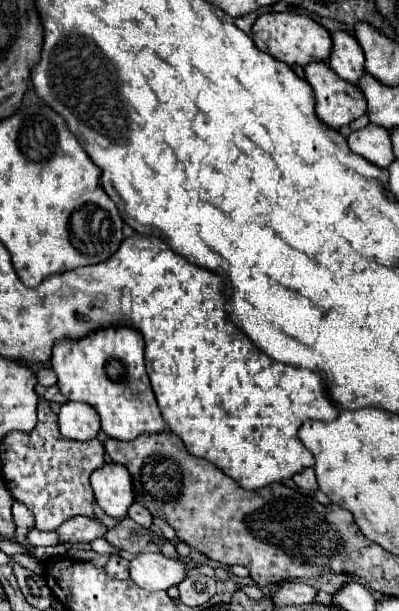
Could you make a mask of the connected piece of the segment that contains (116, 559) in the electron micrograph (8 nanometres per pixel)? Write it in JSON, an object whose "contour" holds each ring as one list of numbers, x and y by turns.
{"contour":[[111,554,109,562,107,562,107,566,105,566,103,570,107,572,109,578,125,580,125,578,129,578,129,574,127,574,127,566,129,566,129,562,127,562,125,558,121,558,121,556,117,556,117,554]]}

